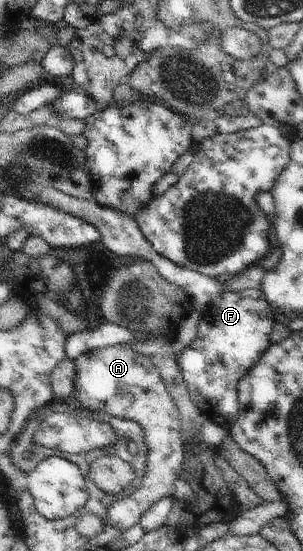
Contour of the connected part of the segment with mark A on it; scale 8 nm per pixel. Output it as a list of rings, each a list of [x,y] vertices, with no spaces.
[[[128,343],[92,349],[75,360],[77,369],[72,400],[82,412],[104,412],[139,423],[147,445],[147,464],[140,488],[114,502],[108,509],[109,522],[128,530],[140,521],[142,513],[162,497],[172,496],[174,483],[183,469],[184,445],[181,440],[182,416],[166,389],[160,370]]]

